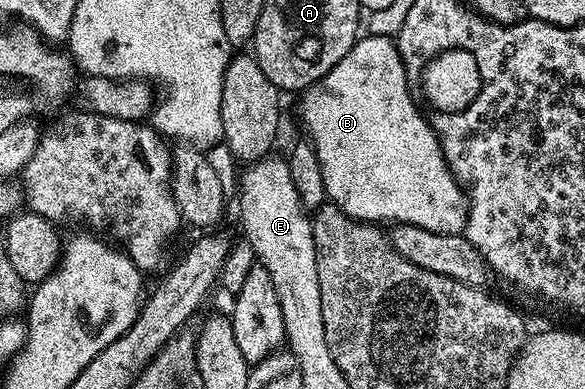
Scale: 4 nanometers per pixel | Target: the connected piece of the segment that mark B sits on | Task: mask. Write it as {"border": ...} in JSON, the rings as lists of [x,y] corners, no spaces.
{"border":[[[366,34],[355,40],[352,50],[340,58],[338,67],[324,74],[313,88],[305,89],[304,94],[305,135],[322,163],[329,203],[363,222],[390,220],[394,224],[420,226],[441,236],[456,236],[465,229],[466,193],[446,165],[432,126],[428,126],[410,97],[404,62],[398,53],[397,43],[391,37]]]}

